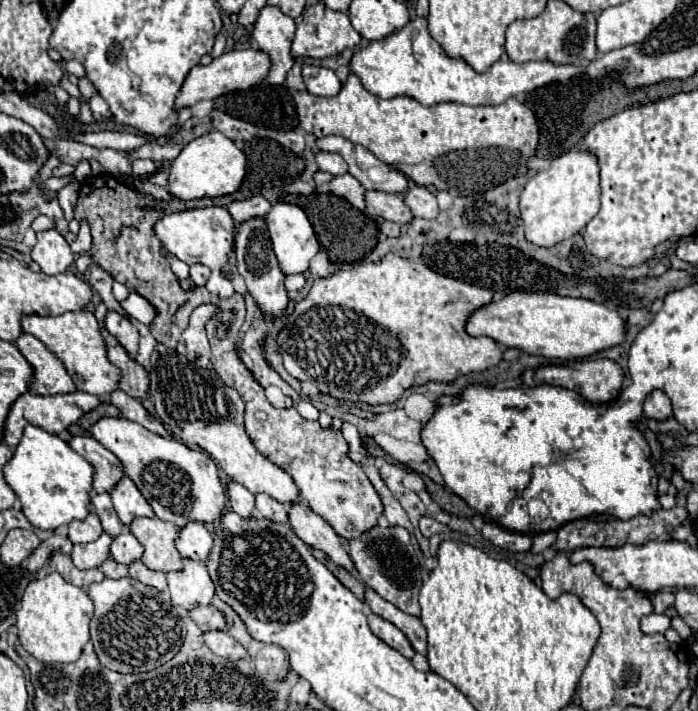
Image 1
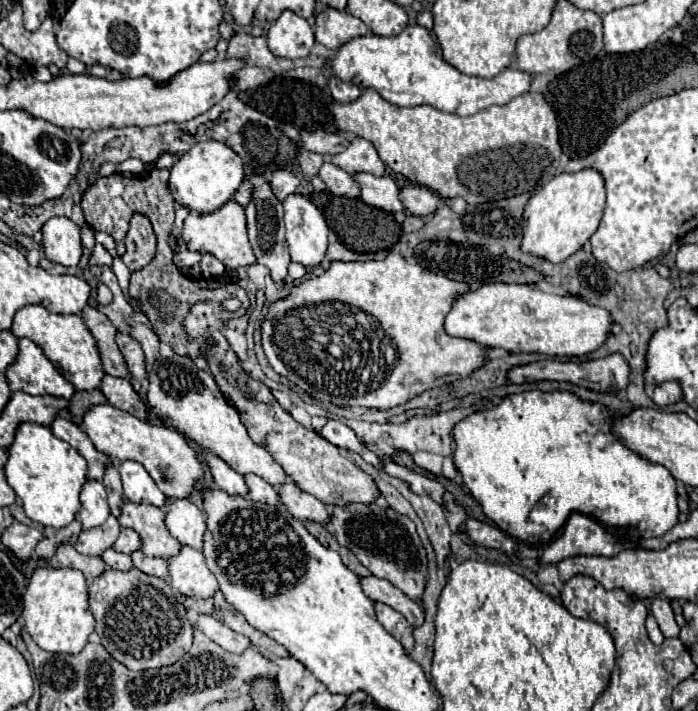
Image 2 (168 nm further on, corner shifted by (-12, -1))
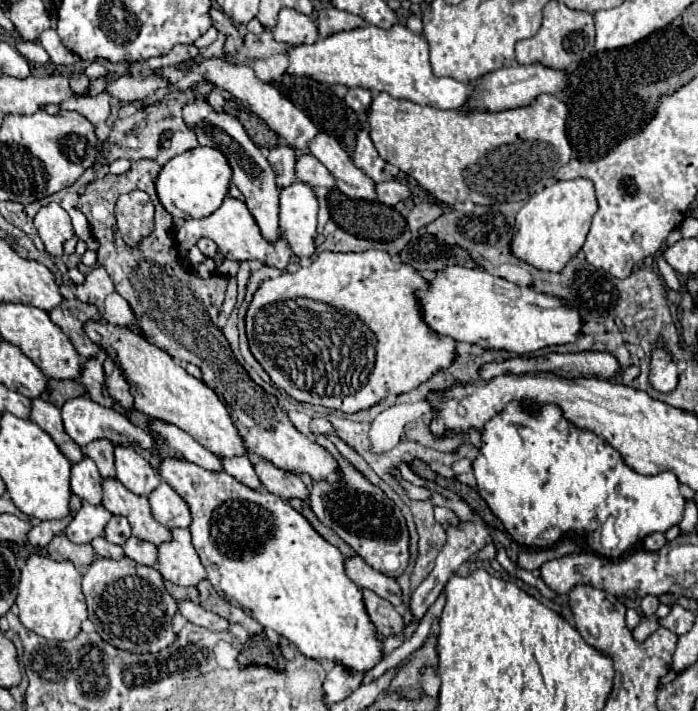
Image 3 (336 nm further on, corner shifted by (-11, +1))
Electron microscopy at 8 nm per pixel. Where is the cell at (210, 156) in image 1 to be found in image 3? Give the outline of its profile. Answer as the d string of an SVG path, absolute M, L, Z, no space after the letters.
M195 147L163 165L157 177L157 195L161 205L173 217L203 219L221 207L223 199L229 193L229 185L231 165L227 163L227 157L221 151L215 151L215 147Z

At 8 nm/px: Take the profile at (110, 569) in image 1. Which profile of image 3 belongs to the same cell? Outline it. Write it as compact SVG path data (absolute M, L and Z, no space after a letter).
M105 537L93 539L93 541L91 541L91 547L95 549L95 553L97 553L99 557L107 557L107 559L121 559L121 557L125 557L123 547L109 543Z

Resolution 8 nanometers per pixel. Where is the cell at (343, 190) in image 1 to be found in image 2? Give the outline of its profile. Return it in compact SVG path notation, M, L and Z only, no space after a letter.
M324 163L318 171L318 177L326 183L330 193L342 195L342 197L358 197L360 189L356 189L356 181L352 181L350 173L342 171L340 167L332 163Z

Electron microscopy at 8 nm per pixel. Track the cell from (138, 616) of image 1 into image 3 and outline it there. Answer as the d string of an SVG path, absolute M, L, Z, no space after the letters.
M97 557L83 575L83 595L89 607L89 619L95 623L103 641L131 653L159 653L175 643L173 615L175 599L167 593L163 577L155 567L133 563L129 557L119 561Z

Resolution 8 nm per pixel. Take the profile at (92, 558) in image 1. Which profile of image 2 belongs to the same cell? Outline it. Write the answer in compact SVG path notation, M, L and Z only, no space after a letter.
M110 515L104 525L84 529L80 533L74 549L78 553L84 553L84 555L100 555L104 549L114 545L118 533L120 533L120 523L118 523L118 519L114 515Z

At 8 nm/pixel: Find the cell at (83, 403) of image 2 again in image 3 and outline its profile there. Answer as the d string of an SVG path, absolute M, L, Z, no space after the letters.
M51 379L49 381L49 389L47 389L47 397L57 405L61 407L67 399L75 399L75 397L83 397L87 391L85 387L79 383L79 381L55 381Z

